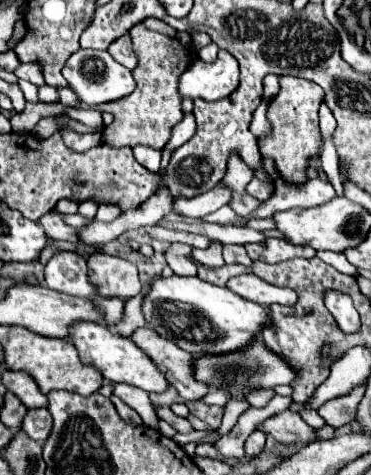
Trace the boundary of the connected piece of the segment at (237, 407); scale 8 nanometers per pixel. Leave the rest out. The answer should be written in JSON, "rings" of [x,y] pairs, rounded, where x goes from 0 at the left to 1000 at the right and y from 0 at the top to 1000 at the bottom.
{"rings":[[[650,840],[617,844],[617,848],[606,853],[606,878],[601,878],[601,895],[596,895],[596,903],[590,903],[585,912],[590,912],[590,916],[601,916],[601,903],[606,903],[606,907],[612,907],[612,903],[623,903],[623,899],[639,891],[644,874],[650,874],[650,869],[660,869],[671,857],[677,857],[677,853],[671,853],[671,844],[666,844],[666,840],[655,840],[655,848],[650,848]]]}

